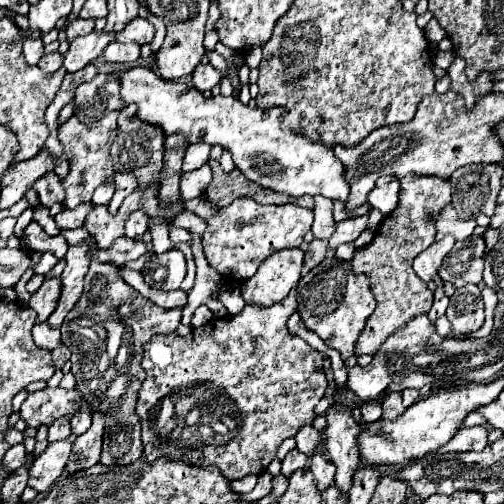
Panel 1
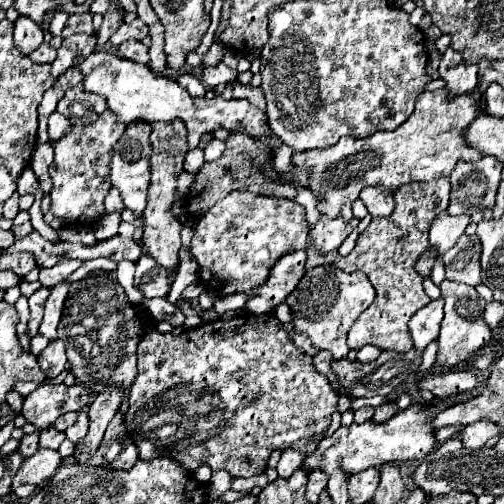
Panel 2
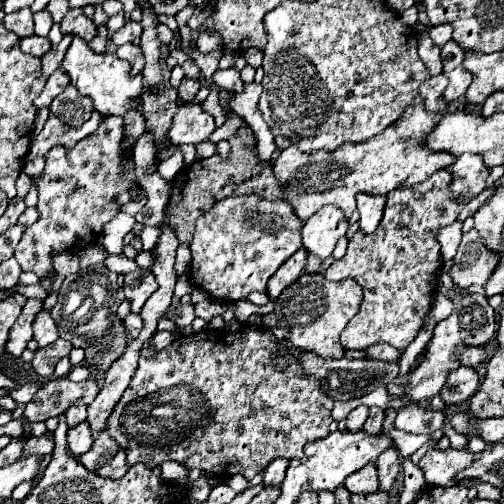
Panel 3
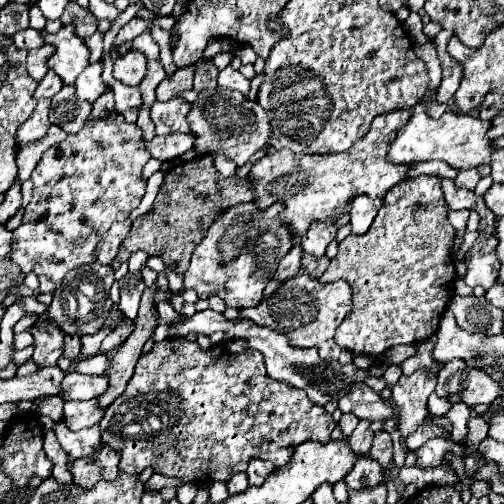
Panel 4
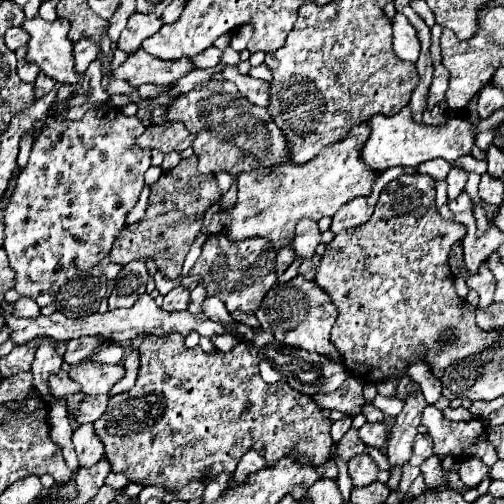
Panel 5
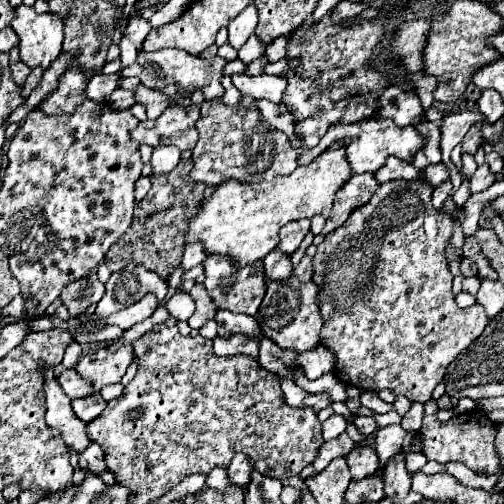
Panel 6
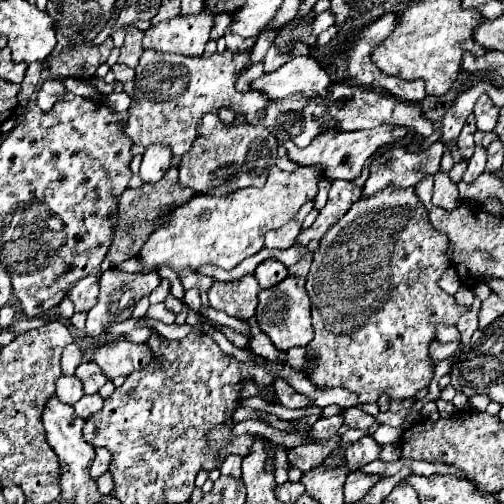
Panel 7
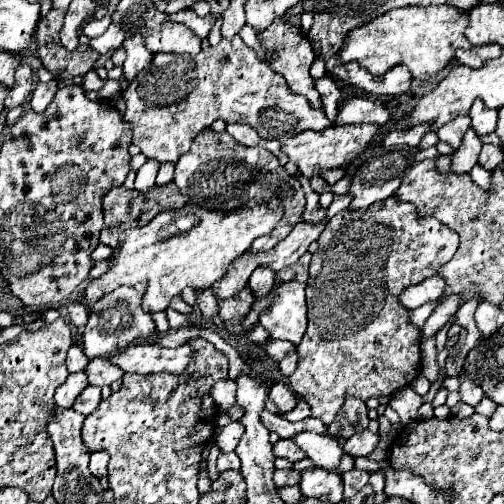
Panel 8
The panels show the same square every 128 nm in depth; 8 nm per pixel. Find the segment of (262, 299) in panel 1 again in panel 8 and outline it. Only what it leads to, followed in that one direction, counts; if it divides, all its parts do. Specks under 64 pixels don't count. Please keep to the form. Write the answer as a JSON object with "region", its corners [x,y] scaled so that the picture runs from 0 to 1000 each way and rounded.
{"region":[[[516,528],[516,532],[508,532],[508,536],[500,540],[500,548],[496,548],[496,556],[492,556],[492,567],[500,571],[500,579],[504,579],[508,587],[528,587],[528,583],[540,575],[544,556],[548,556],[548,540],[540,540],[536,532]]]}

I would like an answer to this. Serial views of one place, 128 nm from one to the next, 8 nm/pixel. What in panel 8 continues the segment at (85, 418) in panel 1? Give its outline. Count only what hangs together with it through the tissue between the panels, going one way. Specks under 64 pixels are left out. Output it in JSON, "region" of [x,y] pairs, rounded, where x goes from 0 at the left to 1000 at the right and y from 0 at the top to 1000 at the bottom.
{"region":[[[183,897],[179,937],[183,937],[190,948],[210,944],[210,925],[214,925],[214,897]]]}

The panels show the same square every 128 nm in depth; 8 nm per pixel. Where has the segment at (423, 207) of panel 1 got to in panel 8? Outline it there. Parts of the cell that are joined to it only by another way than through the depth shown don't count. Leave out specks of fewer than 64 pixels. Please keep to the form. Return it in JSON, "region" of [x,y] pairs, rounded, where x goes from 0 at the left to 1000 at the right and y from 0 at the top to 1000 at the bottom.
{"region":[[[754,397],[754,405],[738,405],[738,413],[722,413],[722,417],[698,417],[698,413],[683,413],[679,421],[671,421],[643,452],[643,460],[631,472],[631,496],[619,504],[619,520],[615,520],[615,552],[607,560],[607,595],[611,595],[611,655],[599,671],[599,683],[587,690],[591,694],[591,730],[583,734],[583,742],[575,746],[575,770],[619,806],[619,825],[635,829],[647,845],[659,841],[659,829],[667,829],[667,817],[683,806],[683,786],[702,786],[714,794],[730,794],[742,786],[778,786],[782,778],[813,766],[821,758],[821,750],[833,738],[833,651],[825,651],[813,631],[810,631],[810,611],[794,603],[790,587],[798,583],[802,571],[833,563],[837,556],[861,548],[869,540],[873,528],[881,528],[905,500],[909,492],[909,468],[905,460],[897,460],[893,452],[885,452],[881,444],[873,444],[869,437],[853,433],[853,429],[829,429],[825,413],[817,413],[817,405],[810,401],[794,401],[794,397]]]}

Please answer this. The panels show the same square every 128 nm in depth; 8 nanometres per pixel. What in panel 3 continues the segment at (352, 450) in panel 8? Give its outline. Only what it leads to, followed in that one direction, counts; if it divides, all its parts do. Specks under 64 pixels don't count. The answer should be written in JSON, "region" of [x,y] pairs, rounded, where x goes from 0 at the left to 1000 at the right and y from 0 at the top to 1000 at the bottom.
{"region":[[[730,921],[726,929],[702,937],[683,952],[683,964],[698,980],[738,980],[750,972],[750,937],[742,921]]]}

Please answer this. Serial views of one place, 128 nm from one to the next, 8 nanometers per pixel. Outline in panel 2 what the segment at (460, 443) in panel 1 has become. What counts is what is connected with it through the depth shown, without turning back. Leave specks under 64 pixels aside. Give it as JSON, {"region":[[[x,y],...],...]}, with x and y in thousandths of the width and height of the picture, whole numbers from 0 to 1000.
{"region":[[[940,837],[940,841],[929,841],[917,861],[913,861],[913,873],[921,881],[921,889],[937,889],[937,893],[948,893],[964,881],[968,869],[992,861],[996,853],[984,849],[984,841],[976,837]]]}

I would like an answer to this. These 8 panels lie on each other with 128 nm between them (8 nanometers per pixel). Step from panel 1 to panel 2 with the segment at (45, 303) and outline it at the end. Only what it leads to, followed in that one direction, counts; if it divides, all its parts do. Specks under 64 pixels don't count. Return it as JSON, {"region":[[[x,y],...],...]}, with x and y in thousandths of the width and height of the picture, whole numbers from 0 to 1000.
{"region":[[[79,571],[79,575],[71,575],[60,591],[56,591],[56,599],[60,599],[60,639],[56,639],[56,667],[63,671],[67,663],[75,663],[75,647],[79,647],[79,639],[83,639],[83,627],[87,627],[87,599],[91,599],[91,591],[99,587],[99,571]]]}

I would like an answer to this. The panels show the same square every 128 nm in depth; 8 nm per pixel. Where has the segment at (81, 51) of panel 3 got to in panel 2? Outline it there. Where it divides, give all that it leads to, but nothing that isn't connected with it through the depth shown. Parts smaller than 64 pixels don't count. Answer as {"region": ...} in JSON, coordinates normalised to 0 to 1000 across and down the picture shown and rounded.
{"region":[[[187,103],[175,115],[159,115],[151,127],[155,139],[163,139],[167,147],[167,179],[187,183],[187,187],[202,187],[214,194],[214,214],[222,222],[234,226],[234,238],[246,246],[246,238],[286,238],[286,242],[341,242],[341,238],[361,238],[373,254],[371,282],[377,294],[389,294],[401,278],[401,270],[409,266],[425,266],[425,258],[433,254],[448,254],[452,262],[476,258],[484,266],[492,266],[504,278],[520,278],[532,290],[532,278],[540,270],[548,270],[540,262],[540,254],[528,242],[528,226],[520,218],[512,218],[508,210],[500,210],[492,198],[444,198],[440,190],[425,190],[421,198],[413,194],[385,194],[373,187],[373,179],[365,179],[345,155],[329,155],[329,151],[310,151],[294,127],[266,127],[258,119],[234,115],[230,107],[218,103]]]}

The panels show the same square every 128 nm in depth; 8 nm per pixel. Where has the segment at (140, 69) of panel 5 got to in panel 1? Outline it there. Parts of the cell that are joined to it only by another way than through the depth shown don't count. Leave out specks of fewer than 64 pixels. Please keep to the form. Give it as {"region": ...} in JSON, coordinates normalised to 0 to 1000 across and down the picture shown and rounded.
{"region":[[[218,83],[206,103],[202,103],[210,123],[230,123],[230,127],[262,127],[278,115],[278,91],[274,87],[238,87],[238,83]]]}

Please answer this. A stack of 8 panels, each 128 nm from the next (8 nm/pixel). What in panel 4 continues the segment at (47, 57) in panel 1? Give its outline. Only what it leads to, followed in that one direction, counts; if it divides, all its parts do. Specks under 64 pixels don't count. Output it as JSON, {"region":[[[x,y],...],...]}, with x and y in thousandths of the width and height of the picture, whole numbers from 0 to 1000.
{"region":[[[56,56],[56,60],[40,60],[40,63],[32,63],[28,71],[24,71],[24,79],[28,79],[28,87],[36,91],[36,95],[48,95],[48,99],[63,99],[63,95],[79,95],[79,91],[87,91],[87,79],[79,79],[79,63],[75,60],[63,60],[63,56]]]}

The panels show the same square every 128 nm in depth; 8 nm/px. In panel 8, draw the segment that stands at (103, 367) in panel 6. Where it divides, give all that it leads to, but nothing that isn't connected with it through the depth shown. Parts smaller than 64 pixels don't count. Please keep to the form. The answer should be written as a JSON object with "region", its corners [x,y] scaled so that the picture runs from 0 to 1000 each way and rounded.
{"region":[[[266,683],[246,698],[230,698],[230,706],[218,706],[214,718],[226,726],[238,726],[246,738],[258,742],[310,742],[310,738],[333,738],[333,742],[361,742],[381,710],[381,694],[373,683],[353,687],[345,694],[317,690],[313,683]]]}

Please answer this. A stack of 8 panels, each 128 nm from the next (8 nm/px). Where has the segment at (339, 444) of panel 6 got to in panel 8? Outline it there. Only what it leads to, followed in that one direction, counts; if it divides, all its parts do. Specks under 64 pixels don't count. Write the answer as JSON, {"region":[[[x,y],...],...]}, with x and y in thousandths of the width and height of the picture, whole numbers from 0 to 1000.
{"region":[[[556,873],[556,877],[544,885],[544,905],[567,909],[567,913],[575,913],[575,917],[591,917],[591,913],[603,913],[603,909],[607,909],[607,897],[599,897],[579,873]]]}

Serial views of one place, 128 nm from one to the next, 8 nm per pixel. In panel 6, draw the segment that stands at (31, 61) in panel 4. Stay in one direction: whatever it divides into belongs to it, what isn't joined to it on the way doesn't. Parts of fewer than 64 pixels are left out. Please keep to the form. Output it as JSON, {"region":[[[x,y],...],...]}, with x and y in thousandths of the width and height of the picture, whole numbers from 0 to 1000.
{"region":[[[24,95],[24,103],[20,103],[20,139],[24,139],[32,167],[40,167],[40,171],[52,163],[52,151],[60,147],[60,135],[48,123],[40,123],[36,95]]]}

